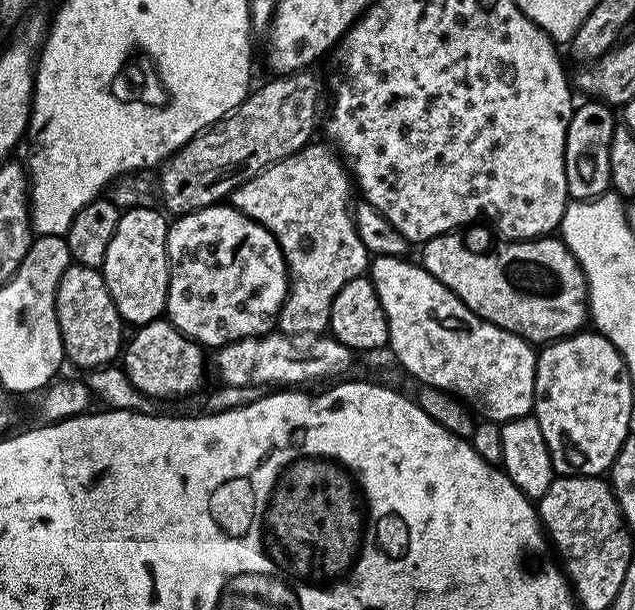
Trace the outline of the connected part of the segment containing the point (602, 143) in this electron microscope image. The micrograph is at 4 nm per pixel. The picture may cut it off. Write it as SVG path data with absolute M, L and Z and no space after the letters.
M583 102L571 113L565 138L565 182L571 200L592 200L611 188L609 142L617 127L617 116L610 107L598 102Z

